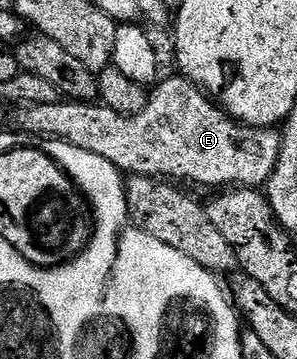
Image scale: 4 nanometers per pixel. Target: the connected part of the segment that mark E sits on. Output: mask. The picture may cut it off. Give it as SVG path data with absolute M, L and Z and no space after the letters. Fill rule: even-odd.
M175 76L157 81L151 87L146 108L137 114L114 112L103 104L59 100L52 104L25 105L16 114L16 122L21 131L28 134L66 140L74 148L83 148L85 152L94 152L102 160L110 160L125 175L147 174L159 176L165 180L189 178L200 186L220 186L216 188L260 188L276 170L276 161L280 155L281 131L266 126L245 126L237 122L209 98L200 87L189 78Z

